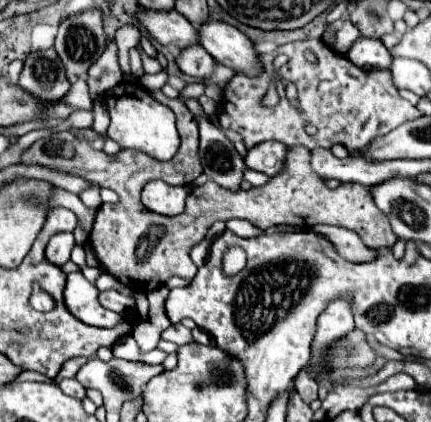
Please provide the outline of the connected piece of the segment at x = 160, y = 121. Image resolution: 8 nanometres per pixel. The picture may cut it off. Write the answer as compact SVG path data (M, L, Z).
M109 89L103 95L103 101L107 105L107 111L111 115L111 125L107 135L117 141L123 149L137 149L147 155L153 155L159 161L169 161L177 149L179 149L179 133L175 127L175 113L163 105L157 103L151 95L135 97L135 95L119 95L113 101L113 89Z

